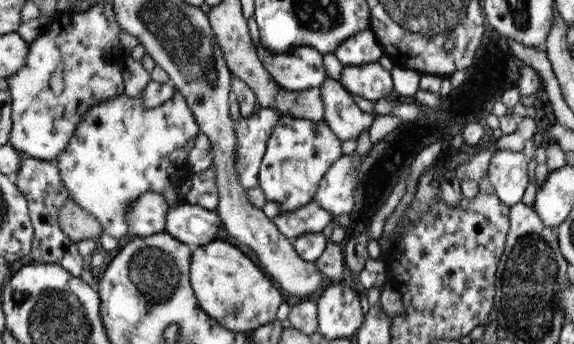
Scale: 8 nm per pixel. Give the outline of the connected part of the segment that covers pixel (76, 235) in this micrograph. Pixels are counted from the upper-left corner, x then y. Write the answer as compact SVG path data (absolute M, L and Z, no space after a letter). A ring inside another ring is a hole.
M69 198L59 207L57 224L61 233L75 244L79 240L97 239L102 230L90 212Z

